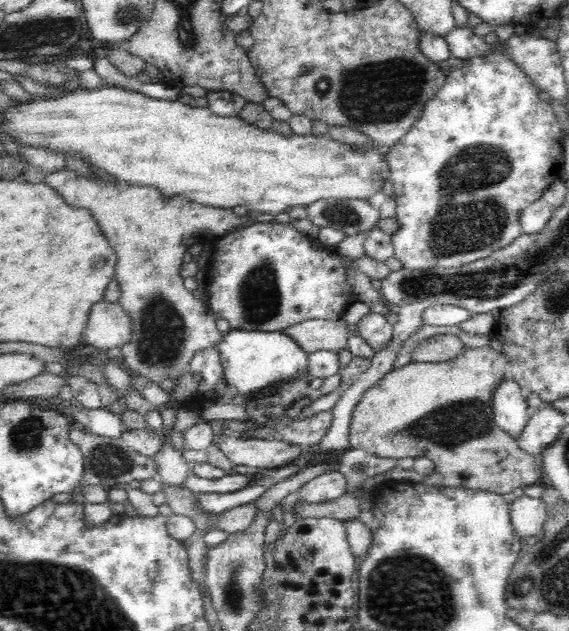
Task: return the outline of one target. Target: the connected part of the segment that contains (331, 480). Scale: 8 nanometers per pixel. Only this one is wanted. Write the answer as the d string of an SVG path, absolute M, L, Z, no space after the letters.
M339 471L326 472L320 474L306 482L299 489L299 496L305 502L314 502L315 504L335 500L346 492L346 478Z

